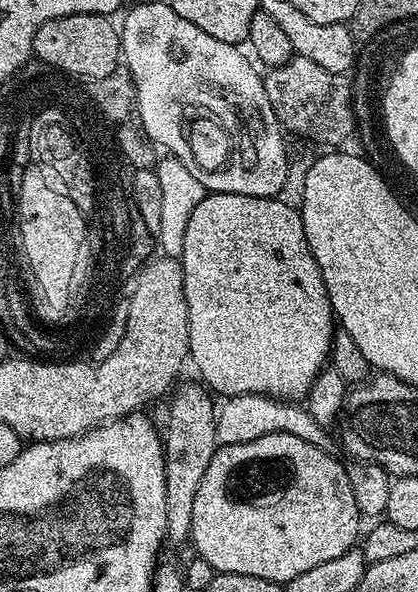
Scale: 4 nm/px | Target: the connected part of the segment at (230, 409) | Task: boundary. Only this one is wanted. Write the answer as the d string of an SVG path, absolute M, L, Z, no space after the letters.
M260 393L225 398L216 415L217 439L220 445L237 445L253 442L262 435L284 433L298 435L306 443L314 443L322 450L330 451L334 439L327 434L327 428L317 423L305 406L299 402L281 401L280 398L262 396Z

